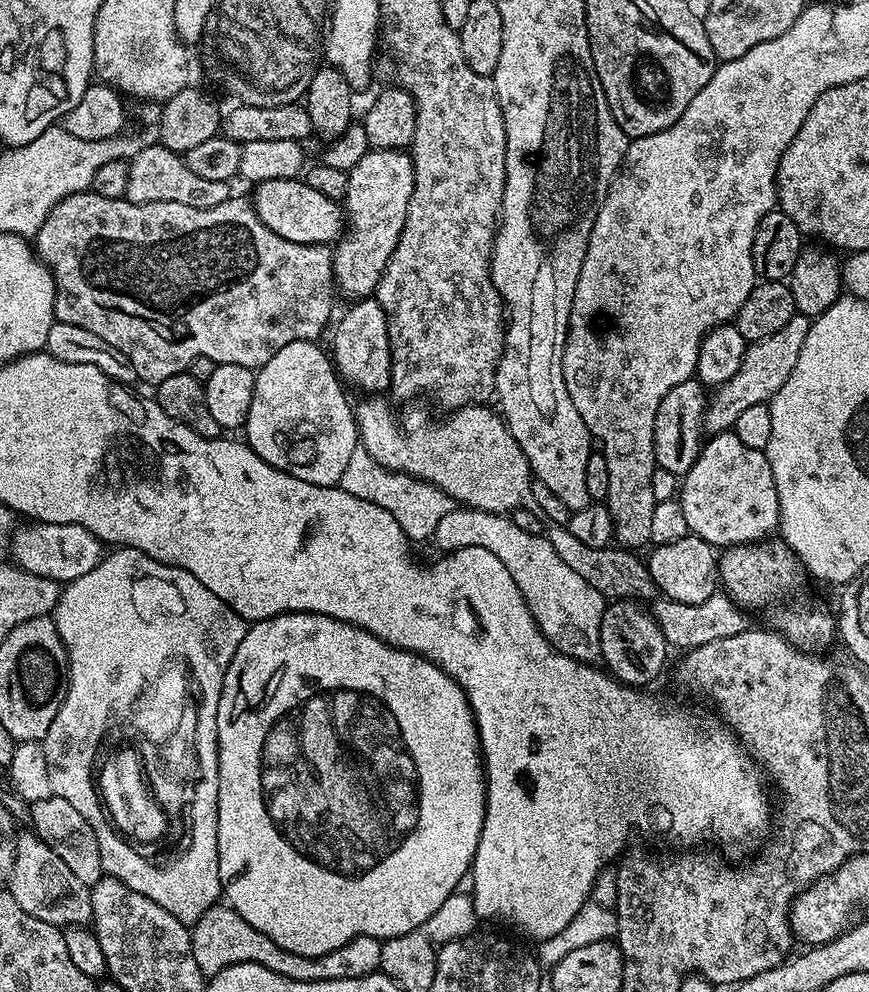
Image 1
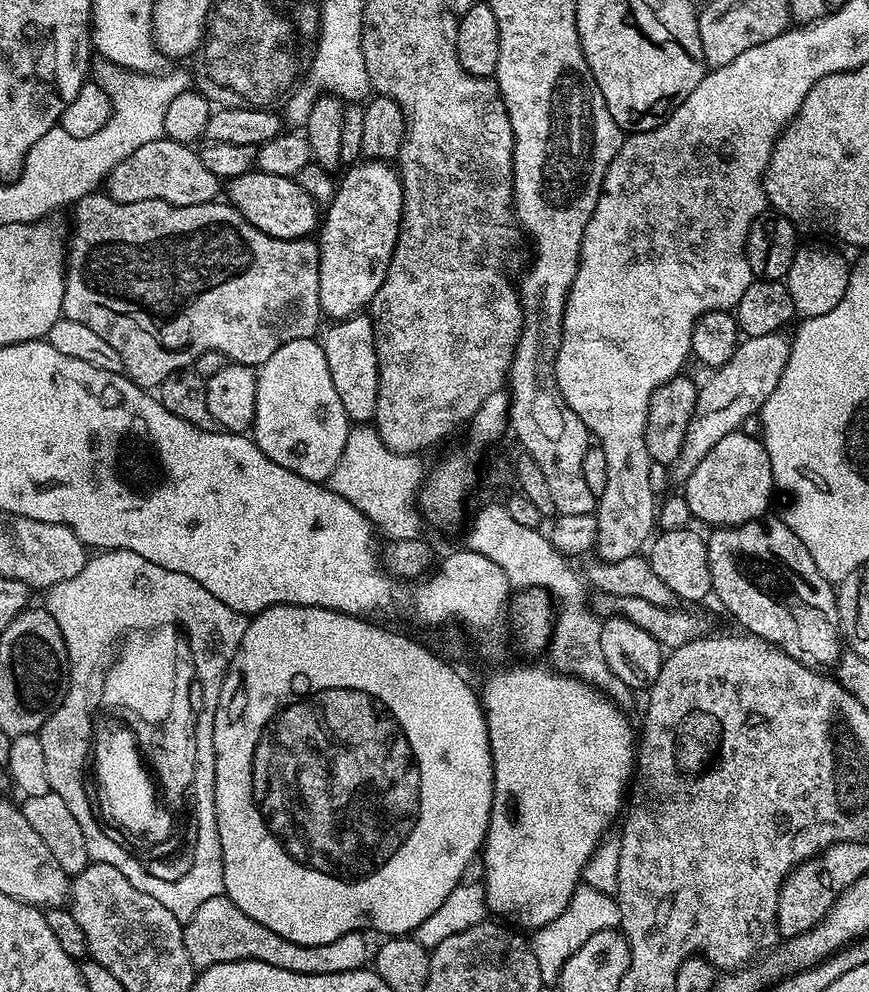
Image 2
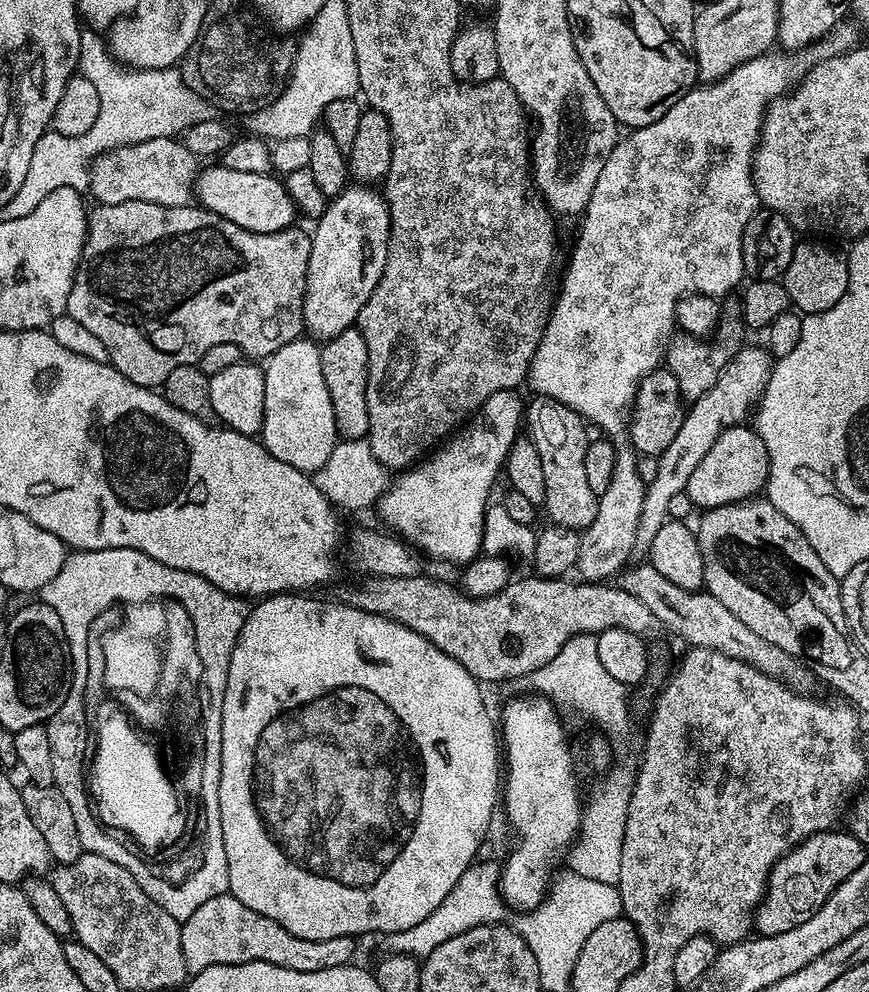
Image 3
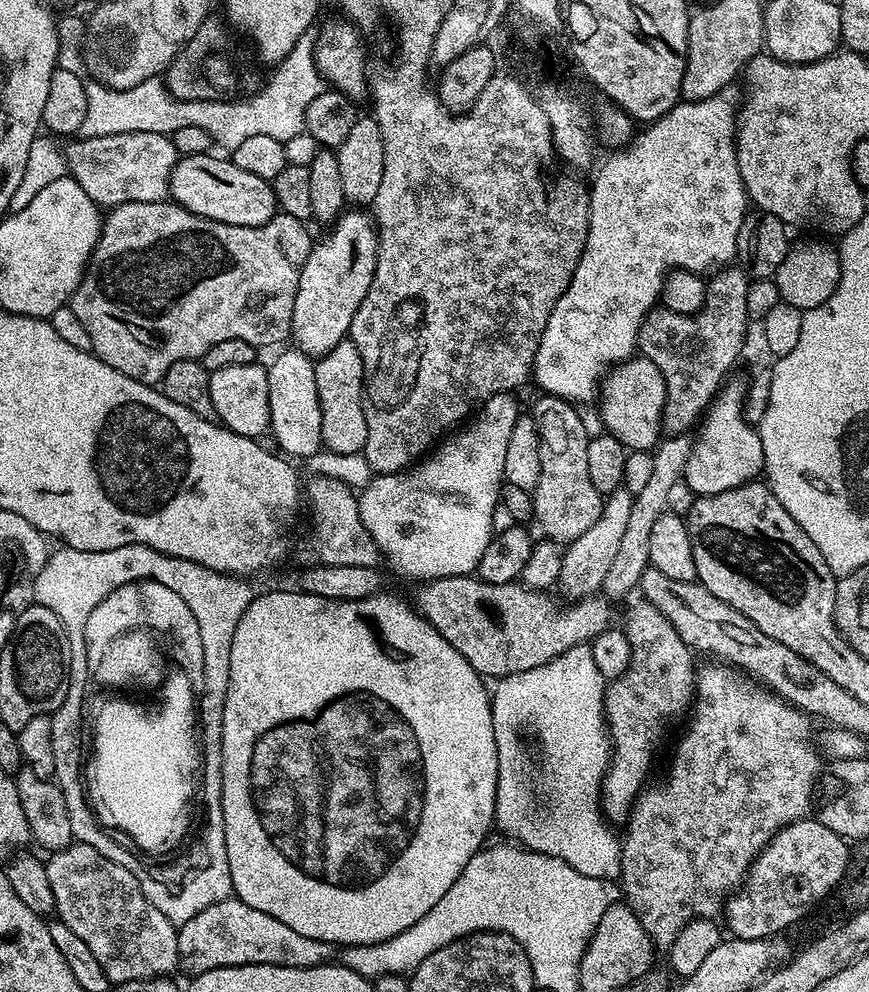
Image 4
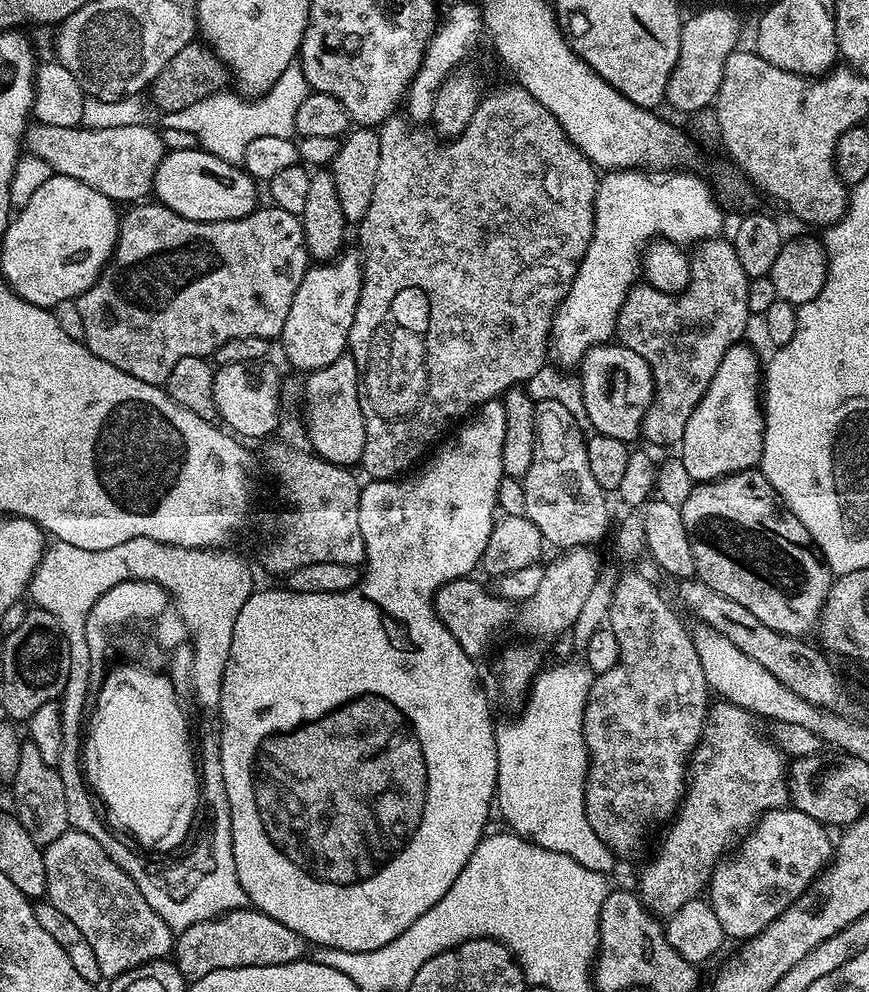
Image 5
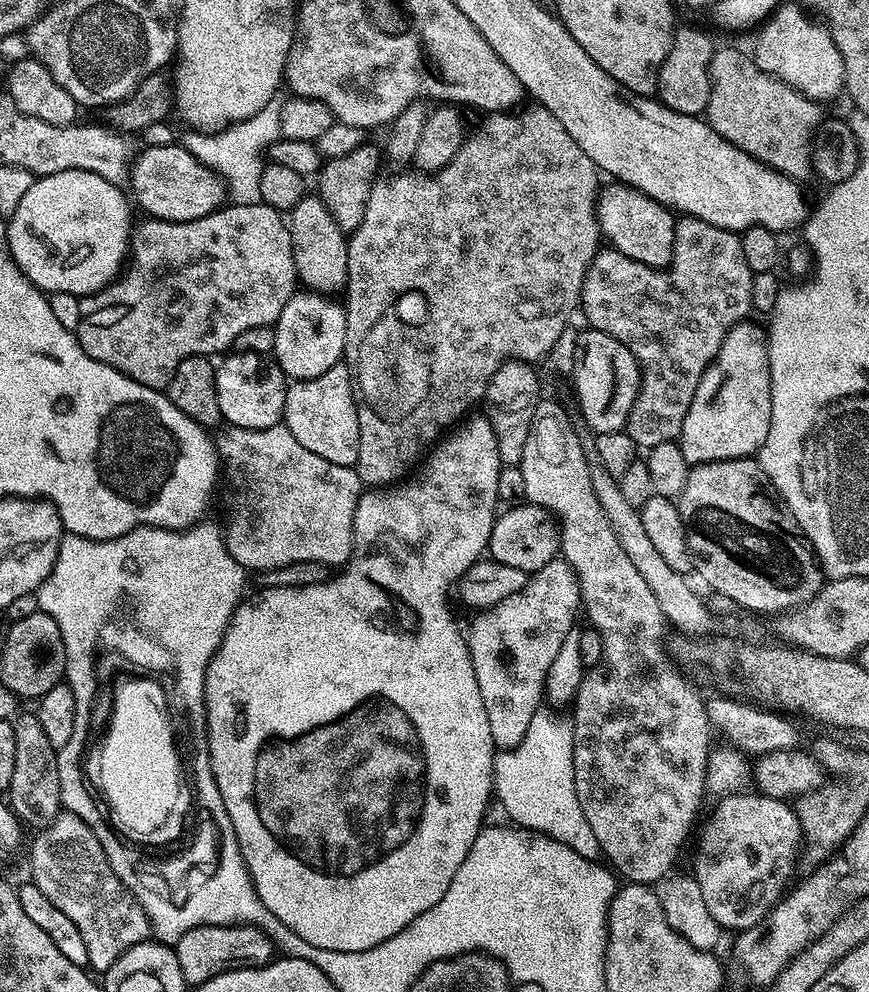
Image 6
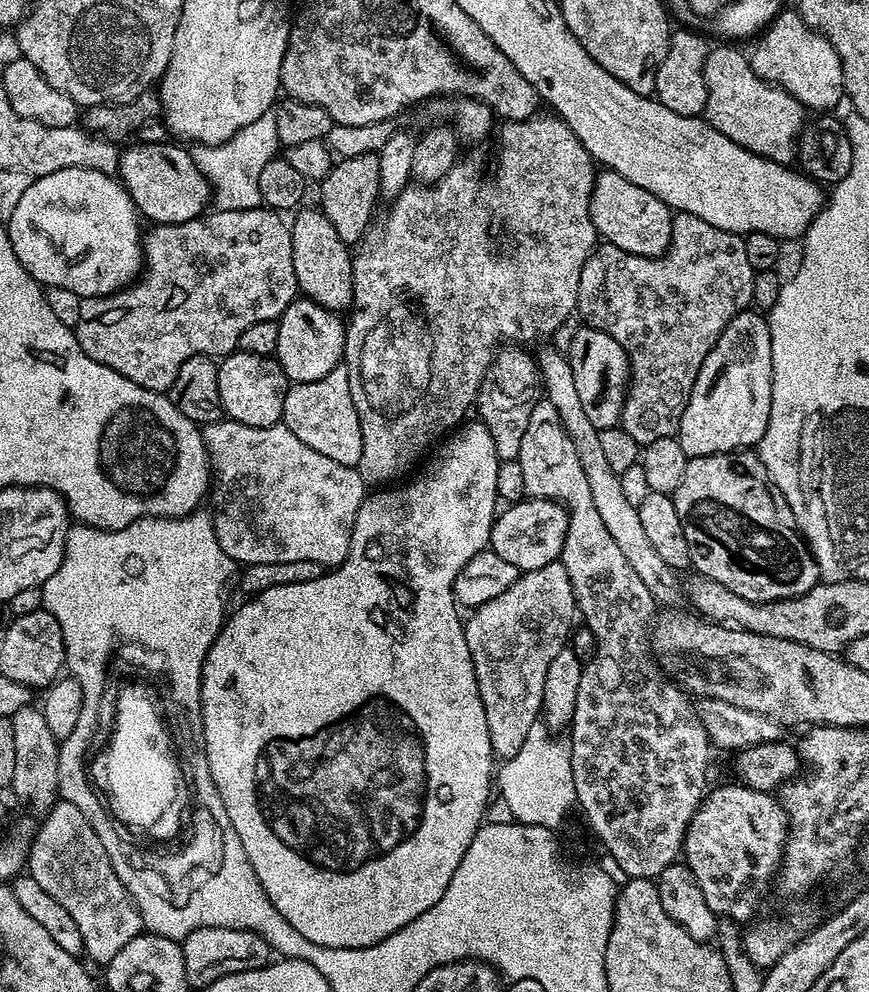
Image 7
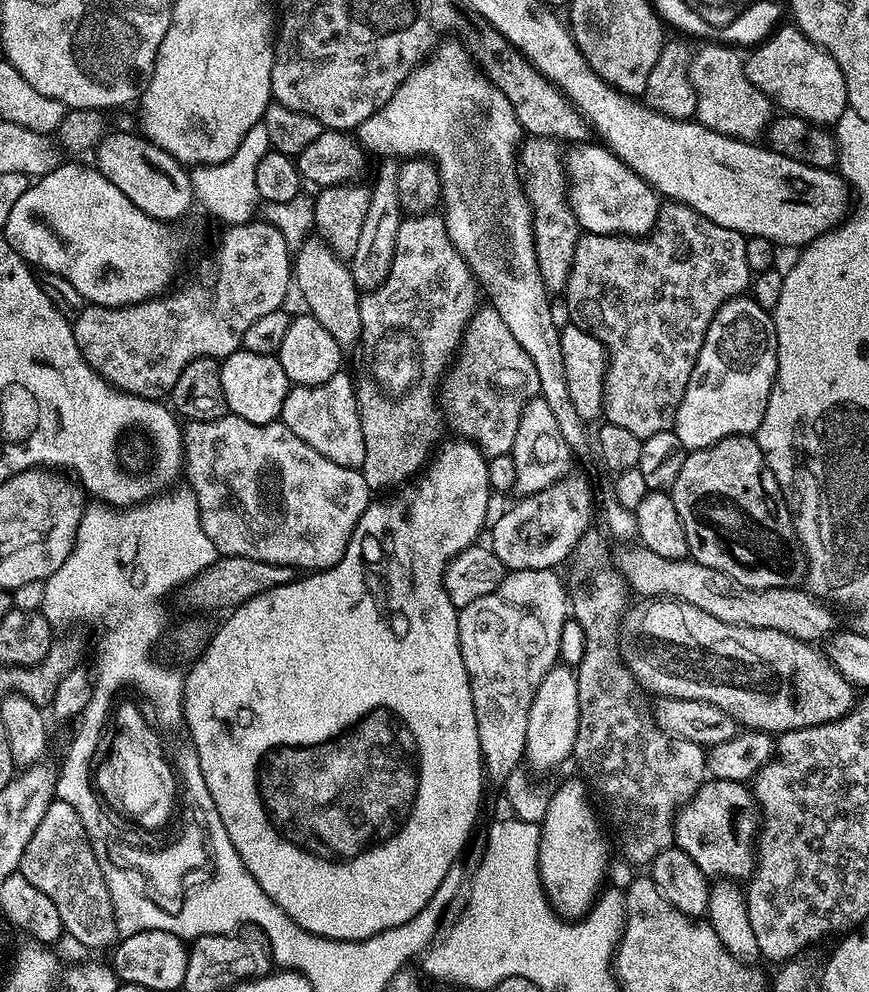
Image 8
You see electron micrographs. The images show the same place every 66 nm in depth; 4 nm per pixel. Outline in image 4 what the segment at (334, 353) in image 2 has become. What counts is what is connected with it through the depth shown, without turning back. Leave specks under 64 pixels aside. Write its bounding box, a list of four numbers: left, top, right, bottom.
[314,338,366,454]

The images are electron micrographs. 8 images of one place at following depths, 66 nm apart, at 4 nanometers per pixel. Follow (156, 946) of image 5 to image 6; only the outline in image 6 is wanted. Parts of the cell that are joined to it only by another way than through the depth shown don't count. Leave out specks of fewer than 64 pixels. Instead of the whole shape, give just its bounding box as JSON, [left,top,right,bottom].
[31,810,153,974]

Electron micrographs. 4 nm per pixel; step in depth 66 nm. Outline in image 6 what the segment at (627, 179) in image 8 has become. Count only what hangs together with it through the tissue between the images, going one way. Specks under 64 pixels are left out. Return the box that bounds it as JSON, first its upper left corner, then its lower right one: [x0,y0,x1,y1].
[596,182,677,270]

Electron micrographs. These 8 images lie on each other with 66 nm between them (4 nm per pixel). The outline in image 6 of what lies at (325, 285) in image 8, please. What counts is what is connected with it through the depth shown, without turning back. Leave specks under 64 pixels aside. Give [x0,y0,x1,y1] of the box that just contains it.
[287,195,348,294]

